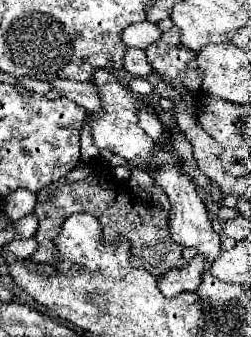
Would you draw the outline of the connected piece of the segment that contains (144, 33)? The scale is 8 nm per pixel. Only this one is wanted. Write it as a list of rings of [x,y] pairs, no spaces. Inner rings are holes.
[[[141,21],[141,23],[133,23],[127,27],[127,31],[121,33],[121,41],[127,47],[137,47],[137,49],[147,49],[151,43],[155,43],[155,39],[159,39],[161,29],[151,23],[151,21]]]

